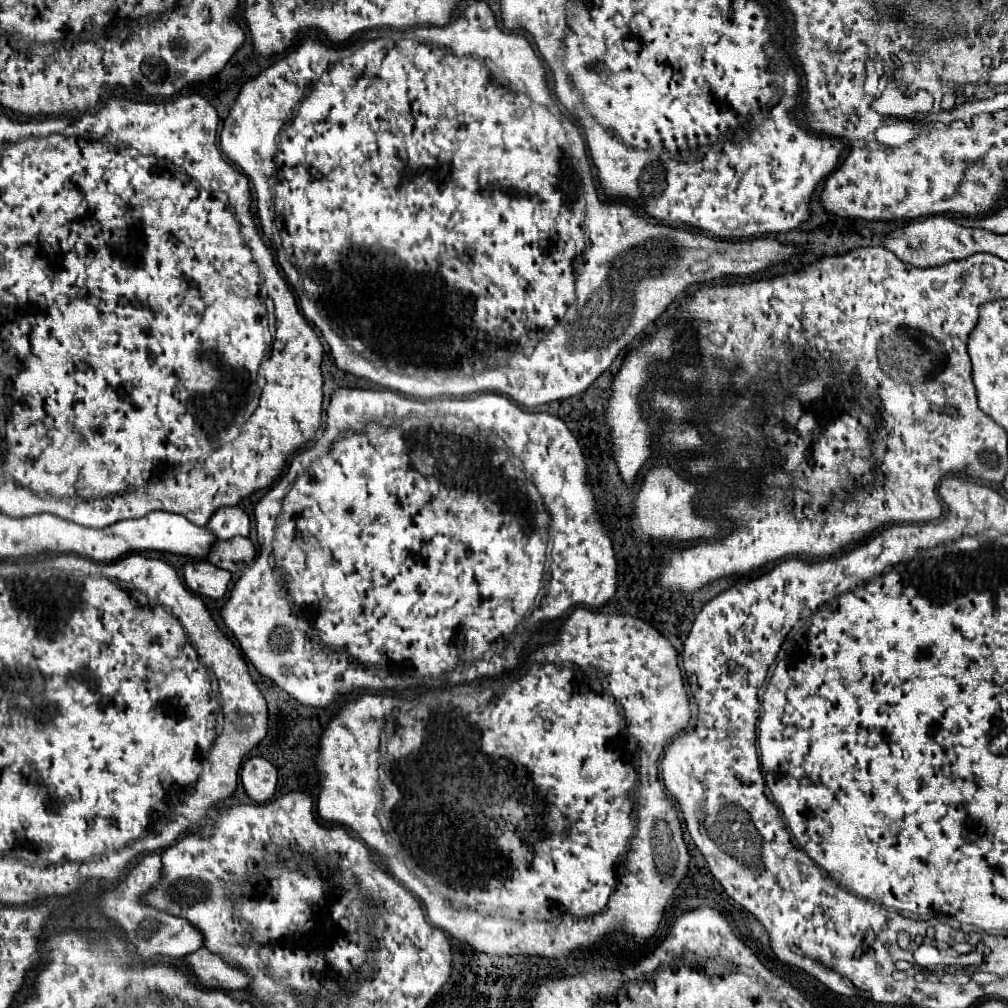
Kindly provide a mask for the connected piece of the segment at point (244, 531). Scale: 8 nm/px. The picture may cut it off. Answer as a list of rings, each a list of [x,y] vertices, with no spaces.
[[[221,507],[215,511],[211,521],[207,523],[209,529],[217,535],[217,539],[231,539],[231,537],[247,537],[251,529],[249,515],[241,507]]]

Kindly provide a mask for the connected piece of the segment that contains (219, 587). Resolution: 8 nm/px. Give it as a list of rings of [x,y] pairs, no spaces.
[[[209,561],[185,563],[183,577],[185,577],[185,585],[193,593],[209,599],[223,599],[227,593],[227,585],[231,581],[229,571],[217,569],[217,565],[211,565]]]

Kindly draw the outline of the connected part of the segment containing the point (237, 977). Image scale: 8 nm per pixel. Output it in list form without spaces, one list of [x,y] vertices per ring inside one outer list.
[[[205,947],[191,953],[187,961],[195,977],[199,977],[201,985],[207,989],[247,989],[247,985],[253,981],[243,967],[227,963],[223,957],[209,953]]]

